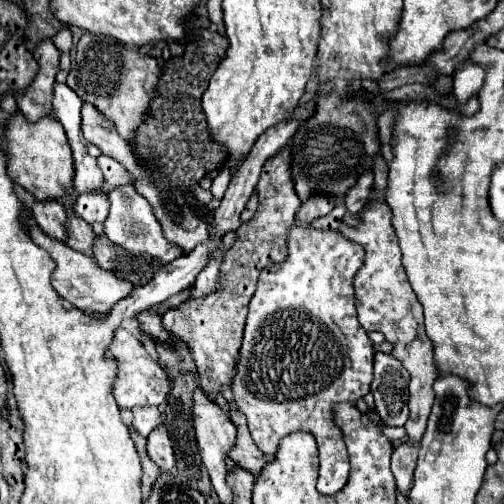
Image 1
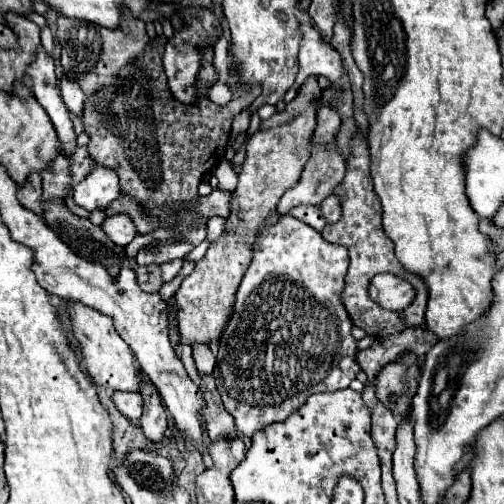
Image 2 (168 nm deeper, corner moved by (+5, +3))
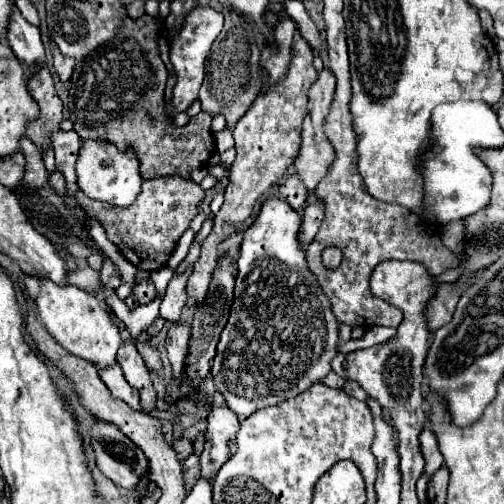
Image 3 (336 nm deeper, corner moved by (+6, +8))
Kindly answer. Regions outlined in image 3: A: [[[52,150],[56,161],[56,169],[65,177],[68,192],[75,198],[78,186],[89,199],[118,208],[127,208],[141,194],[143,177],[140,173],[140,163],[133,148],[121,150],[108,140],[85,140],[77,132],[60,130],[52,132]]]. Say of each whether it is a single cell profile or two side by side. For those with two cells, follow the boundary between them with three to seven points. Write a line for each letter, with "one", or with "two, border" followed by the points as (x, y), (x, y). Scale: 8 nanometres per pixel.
A: two, border (82, 141), (76, 153), (75, 161), (75, 175), (78, 185)

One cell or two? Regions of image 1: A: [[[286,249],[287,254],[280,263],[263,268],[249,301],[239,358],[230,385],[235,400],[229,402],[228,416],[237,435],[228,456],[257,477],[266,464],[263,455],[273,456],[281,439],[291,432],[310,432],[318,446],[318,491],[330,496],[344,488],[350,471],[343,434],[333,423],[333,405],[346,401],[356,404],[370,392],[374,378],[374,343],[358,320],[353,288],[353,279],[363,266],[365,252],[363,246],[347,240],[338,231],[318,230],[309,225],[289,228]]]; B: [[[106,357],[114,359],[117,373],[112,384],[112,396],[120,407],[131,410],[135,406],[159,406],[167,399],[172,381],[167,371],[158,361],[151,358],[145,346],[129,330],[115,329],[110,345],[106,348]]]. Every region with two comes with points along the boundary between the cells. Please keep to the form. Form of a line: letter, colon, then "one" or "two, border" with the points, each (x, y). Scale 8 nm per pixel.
A: two, border (234, 402), (245, 417), (247, 430), (255, 446), (263, 454)
B: one

